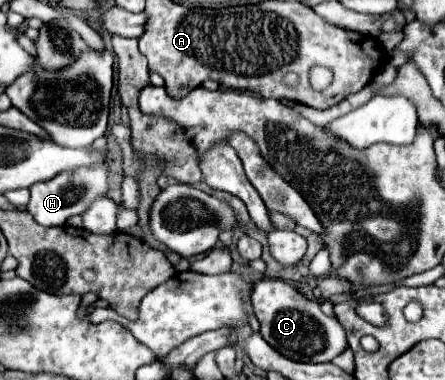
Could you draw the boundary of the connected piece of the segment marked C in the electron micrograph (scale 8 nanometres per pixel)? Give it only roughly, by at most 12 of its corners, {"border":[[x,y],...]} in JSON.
{"border":[[279,278],[255,284],[261,336],[297,362],[331,362],[345,328]]}

